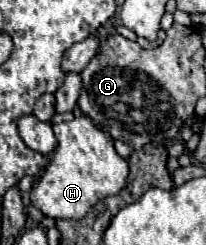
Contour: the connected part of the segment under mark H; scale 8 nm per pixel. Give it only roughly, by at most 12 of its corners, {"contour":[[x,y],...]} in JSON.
{"contour":[[86,115],[54,123],[58,139],[30,199],[78,221],[118,195],[128,161]]}

